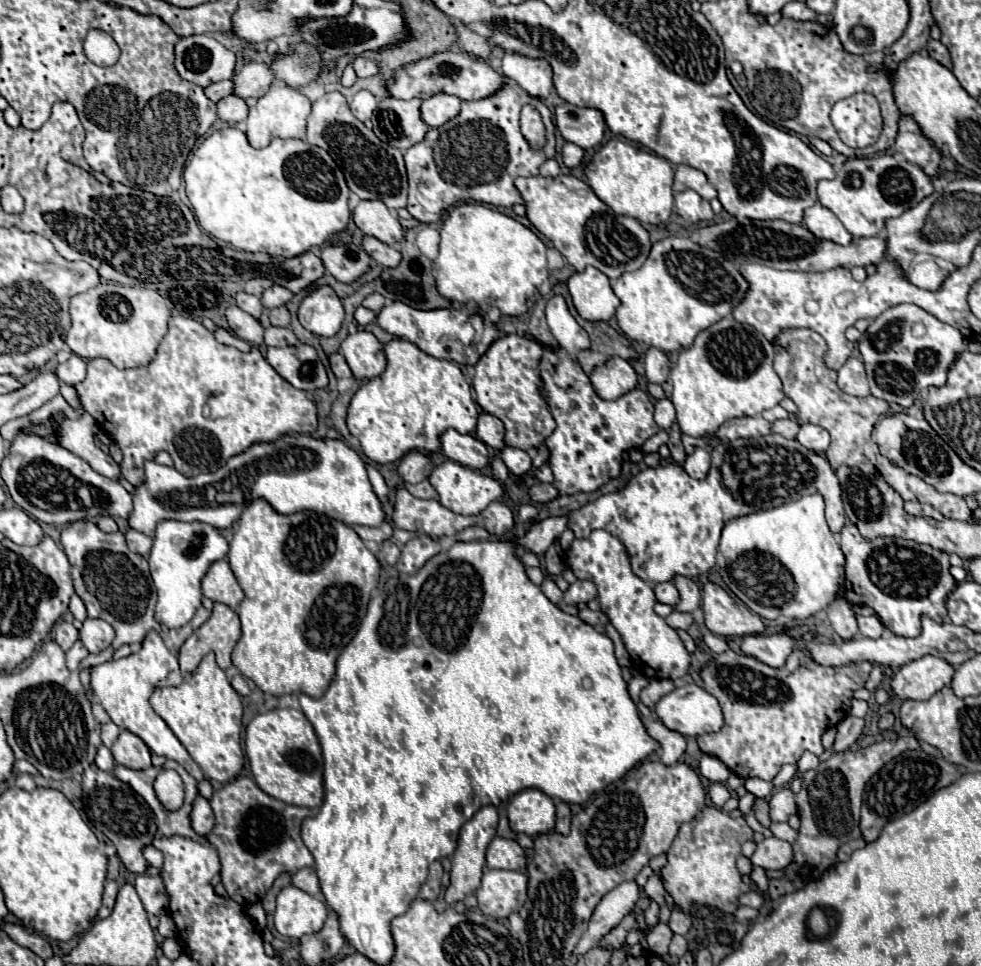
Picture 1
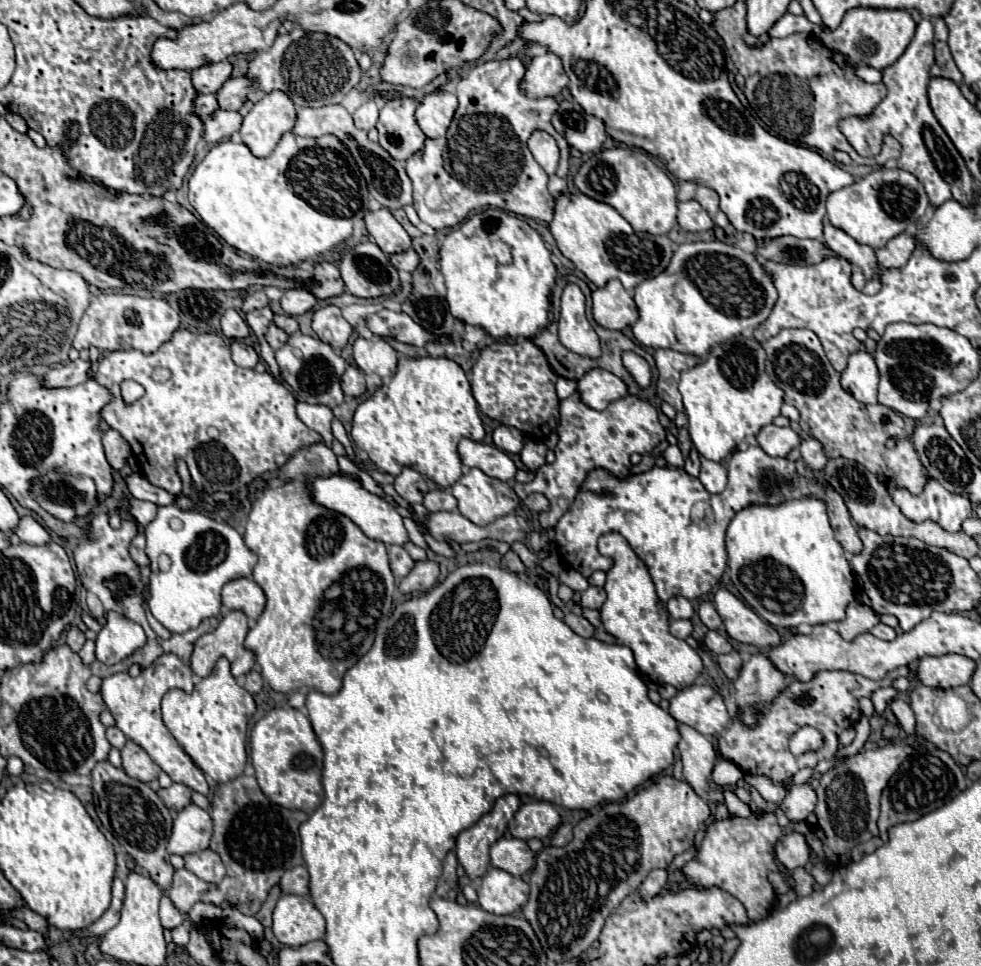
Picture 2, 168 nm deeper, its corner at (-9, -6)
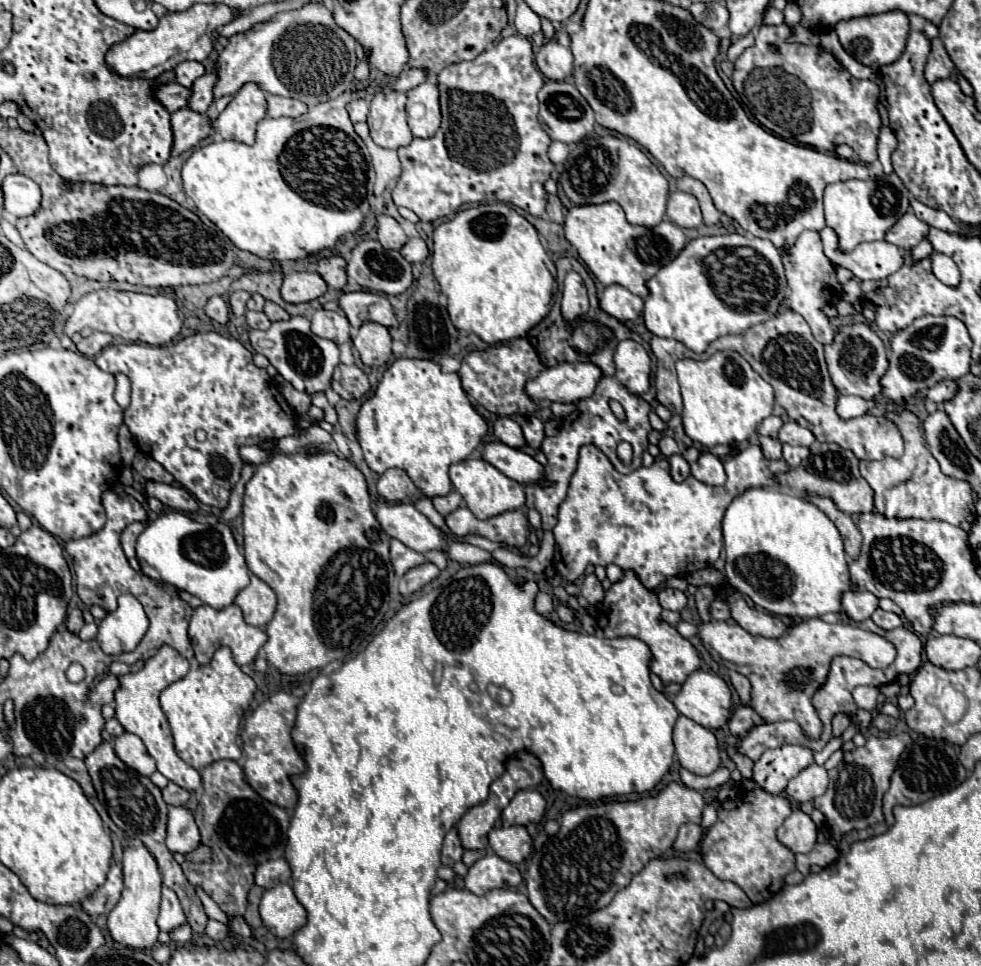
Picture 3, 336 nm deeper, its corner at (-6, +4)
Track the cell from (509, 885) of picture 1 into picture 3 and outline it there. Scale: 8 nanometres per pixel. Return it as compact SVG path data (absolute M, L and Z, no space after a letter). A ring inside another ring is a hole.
M487 854L485 858L479 858L473 866L469 866L465 880L465 888L471 890L473 894L485 894L493 888L519 888L523 878L511 862ZM489 856L489 858L487 858Z

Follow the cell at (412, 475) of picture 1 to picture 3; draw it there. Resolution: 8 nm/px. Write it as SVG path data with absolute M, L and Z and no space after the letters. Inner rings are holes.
M387 470L379 476L377 492L385 502L405 502L409 498L419 496L419 490L415 490L415 484L403 470Z

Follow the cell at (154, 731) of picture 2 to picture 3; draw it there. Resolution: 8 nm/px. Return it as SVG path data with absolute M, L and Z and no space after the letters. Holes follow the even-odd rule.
M167 644L161 646L159 652L153 658L147 660L143 670L133 672L133 674L125 674L125 676L119 678L121 688L117 690L117 696L115 696L115 718L121 722L125 732L137 734L145 742L149 754L157 762L157 770L169 782L177 784L179 788L183 788L187 792L197 792L201 788L201 776L193 766L189 766L187 762L183 762L177 756L169 722L167 722L167 718L165 718L165 714L161 710L161 704L159 704L159 694L169 684L185 678L187 672L189 672L189 662L173 646L167 646Z

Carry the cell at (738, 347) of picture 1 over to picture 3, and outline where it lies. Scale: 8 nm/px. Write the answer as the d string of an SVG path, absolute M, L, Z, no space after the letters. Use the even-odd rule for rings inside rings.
M715 352L709 360L679 360L675 364L681 396L683 396L683 428L685 434L707 448L729 442L753 440L761 422L773 412L773 388L749 366L749 362L733 352Z

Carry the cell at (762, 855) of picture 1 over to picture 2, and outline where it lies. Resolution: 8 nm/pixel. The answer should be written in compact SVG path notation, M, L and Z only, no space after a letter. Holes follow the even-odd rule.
M786 834L782 836L776 846L774 846L774 856L776 860L786 868L786 870L796 870L796 868L802 868L806 866L808 862L808 844L804 840L802 834Z

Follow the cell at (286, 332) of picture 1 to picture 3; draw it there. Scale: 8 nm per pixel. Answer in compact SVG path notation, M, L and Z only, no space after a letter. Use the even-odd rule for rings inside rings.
M245 310L245 318L247 318L247 324L249 324L251 328L257 328L257 330L267 330L267 326L271 326L269 318L267 318L263 312Z

